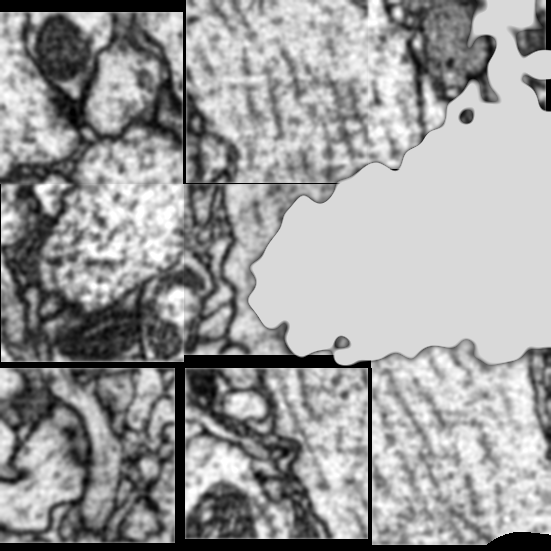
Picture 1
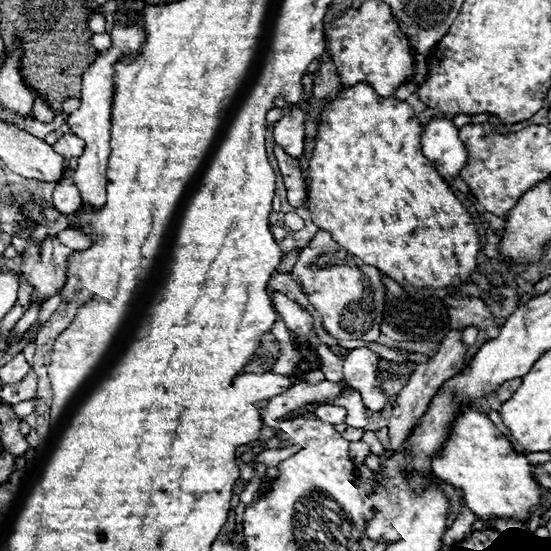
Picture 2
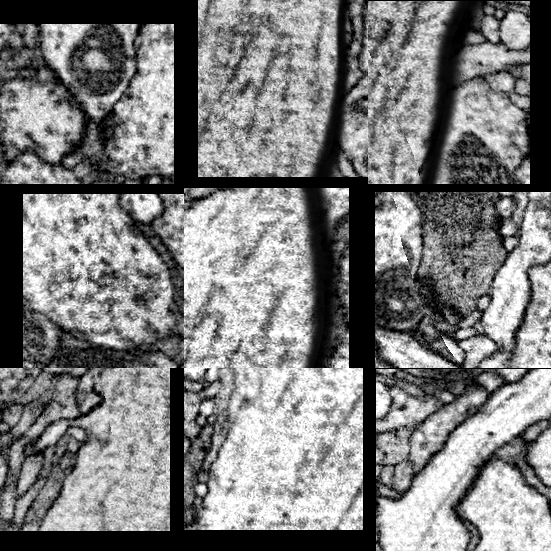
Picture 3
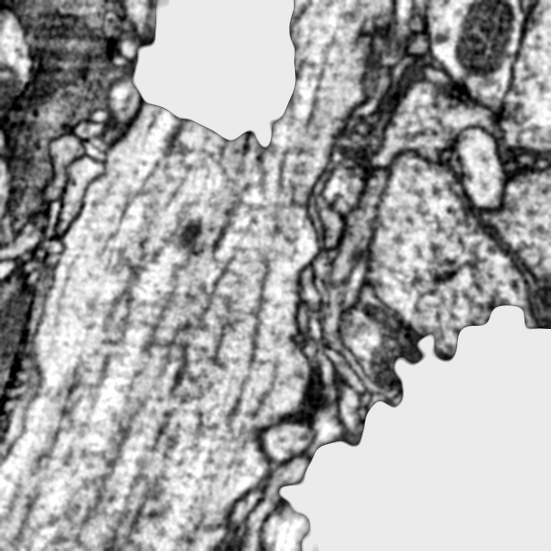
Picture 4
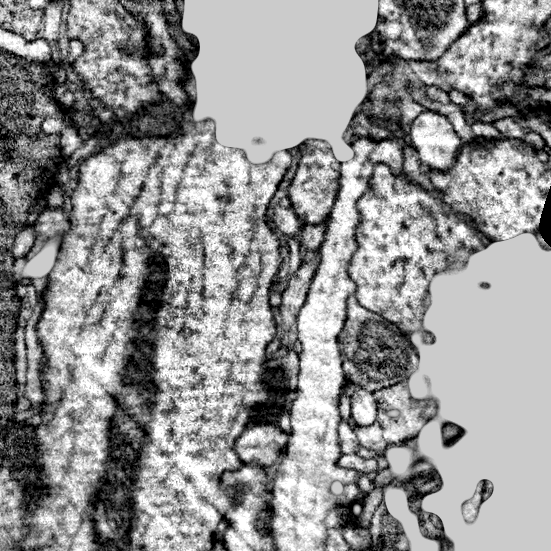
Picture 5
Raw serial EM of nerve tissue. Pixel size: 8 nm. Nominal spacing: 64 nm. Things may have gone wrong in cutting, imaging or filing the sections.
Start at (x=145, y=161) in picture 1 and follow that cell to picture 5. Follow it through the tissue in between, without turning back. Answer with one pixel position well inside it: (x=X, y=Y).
(x=426, y=272)

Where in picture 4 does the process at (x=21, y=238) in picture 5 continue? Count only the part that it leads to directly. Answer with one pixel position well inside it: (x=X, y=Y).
(x=28, y=240)

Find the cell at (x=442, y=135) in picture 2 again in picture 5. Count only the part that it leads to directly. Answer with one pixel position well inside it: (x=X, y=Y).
(x=436, y=141)

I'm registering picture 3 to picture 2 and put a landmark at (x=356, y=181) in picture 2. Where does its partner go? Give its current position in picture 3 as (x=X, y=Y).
(x=51, y=229)

